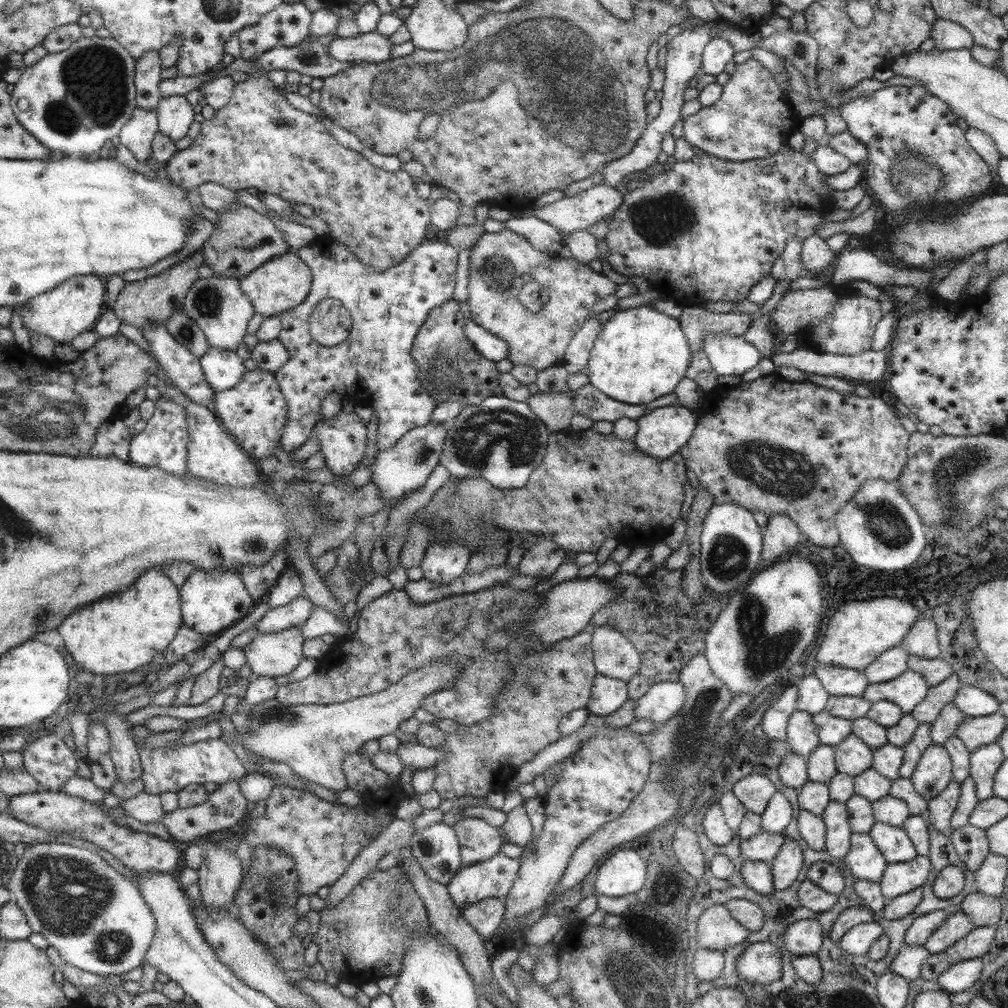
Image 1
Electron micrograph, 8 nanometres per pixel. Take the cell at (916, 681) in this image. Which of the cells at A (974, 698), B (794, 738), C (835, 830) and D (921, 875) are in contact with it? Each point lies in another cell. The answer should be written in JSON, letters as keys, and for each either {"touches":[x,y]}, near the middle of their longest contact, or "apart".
{"A":"apart","B":"apart","C":"apart","D":"apart"}

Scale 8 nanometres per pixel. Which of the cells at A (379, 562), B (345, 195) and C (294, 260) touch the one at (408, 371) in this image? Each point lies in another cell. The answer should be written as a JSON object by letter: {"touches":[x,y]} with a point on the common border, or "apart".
{"A":{"touches":[403,436]},"B":{"touches":[362,262]},"C":{"touches":[311,284]}}

